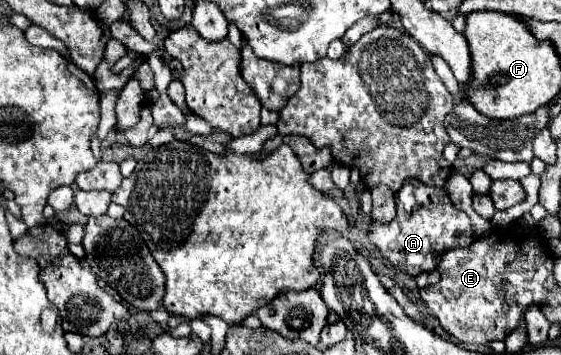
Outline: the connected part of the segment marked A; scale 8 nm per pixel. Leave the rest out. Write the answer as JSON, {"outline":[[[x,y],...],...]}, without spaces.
{"outline":[[[409,179],[405,184],[411,184],[411,186],[415,186],[413,190],[415,190],[415,208],[413,210],[405,210],[403,206],[401,206],[401,202],[397,200],[397,193],[395,194],[396,198],[396,216],[395,220],[391,222],[391,224],[373,224],[371,226],[371,230],[369,230],[369,240],[381,250],[381,254],[395,266],[395,268],[401,268],[403,272],[407,272],[409,276],[419,276],[419,274],[423,274],[423,272],[431,272],[431,270],[435,270],[435,266],[439,264],[439,260],[441,260],[441,256],[447,252],[447,250],[451,250],[451,248],[459,248],[459,246],[467,246],[467,244],[471,244],[473,242],[473,232],[471,232],[471,220],[469,220],[469,216],[465,214],[465,212],[461,212],[461,210],[457,210],[455,206],[453,206],[453,202],[449,200],[449,196],[447,196],[447,192],[445,192],[445,188],[433,188],[433,186],[425,186],[421,181],[417,179]]]}

